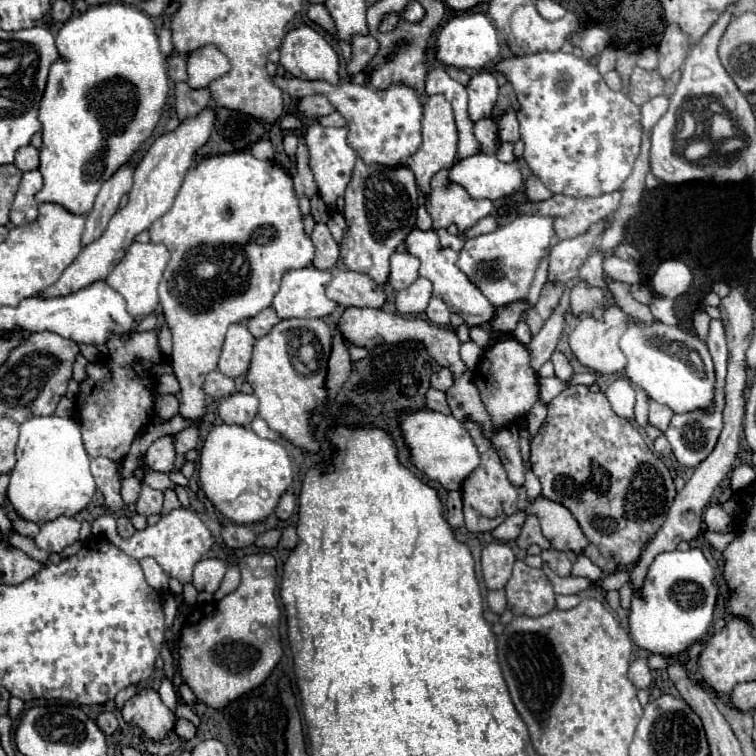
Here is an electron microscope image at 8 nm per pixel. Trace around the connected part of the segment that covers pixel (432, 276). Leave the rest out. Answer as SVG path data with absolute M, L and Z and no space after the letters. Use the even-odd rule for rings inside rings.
M414 229L408 237L406 237L406 247L408 253L412 253L414 257L420 259L420 275L430 279L434 285L434 297L440 297L448 309L456 315L460 315L464 319L464 323L468 327L478 327L484 323L490 323L496 317L496 307L484 297L484 293L456 267L458 261L458 253L452 249L446 249L440 245L438 235L434 231L418 231Z

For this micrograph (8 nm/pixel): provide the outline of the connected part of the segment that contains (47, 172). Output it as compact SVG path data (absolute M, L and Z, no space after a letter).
M124 3L96 5L82 15L70 17L56 35L56 49L62 59L52 63L40 101L42 147L38 171L44 177L44 187L36 193L36 201L52 201L76 215L86 215L102 183L134 155L160 121L170 89L168 65L160 51L152 19L144 11Z

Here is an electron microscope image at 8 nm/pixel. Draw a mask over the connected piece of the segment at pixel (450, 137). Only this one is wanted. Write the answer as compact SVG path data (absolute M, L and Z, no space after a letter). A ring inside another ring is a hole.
M432 95L426 99L424 105L424 117L422 117L422 145L420 149L406 159L406 165L416 175L416 185L422 195L430 193L430 181L432 177L442 169L452 169L452 165L458 161L458 129L454 121L454 111L450 101L444 95Z

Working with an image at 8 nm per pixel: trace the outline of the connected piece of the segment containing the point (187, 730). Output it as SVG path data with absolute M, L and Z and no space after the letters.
M178 719L174 731L182 739L194 739L194 735L196 735L196 727L190 721L186 721L186 719Z

